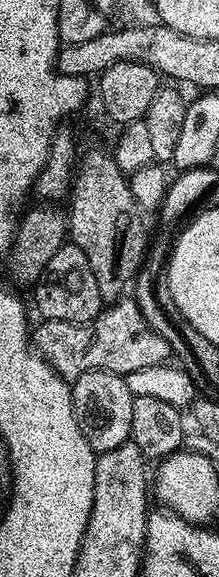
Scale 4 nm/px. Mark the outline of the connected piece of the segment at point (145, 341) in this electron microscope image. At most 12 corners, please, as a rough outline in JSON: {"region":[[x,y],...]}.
{"region":[[135,297],[92,322],[44,320],[32,345],[64,377],[167,363]]}

